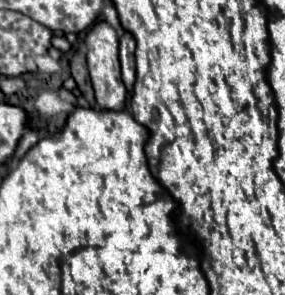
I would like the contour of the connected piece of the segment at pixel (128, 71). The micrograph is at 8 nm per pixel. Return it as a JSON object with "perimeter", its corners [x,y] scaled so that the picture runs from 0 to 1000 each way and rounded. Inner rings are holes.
{"perimeter":[[[446,108],[425,122],[418,197],[425,197],[425,271],[446,312],[460,312],[474,285],[474,136]]]}

